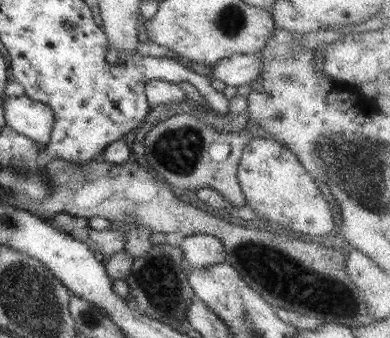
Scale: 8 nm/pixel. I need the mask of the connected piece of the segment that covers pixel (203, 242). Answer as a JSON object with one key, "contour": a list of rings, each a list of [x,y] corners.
{"contour":[[[212,235],[185,236],[179,248],[183,252],[183,261],[188,268],[204,268],[225,261],[225,246],[221,240]]]}

